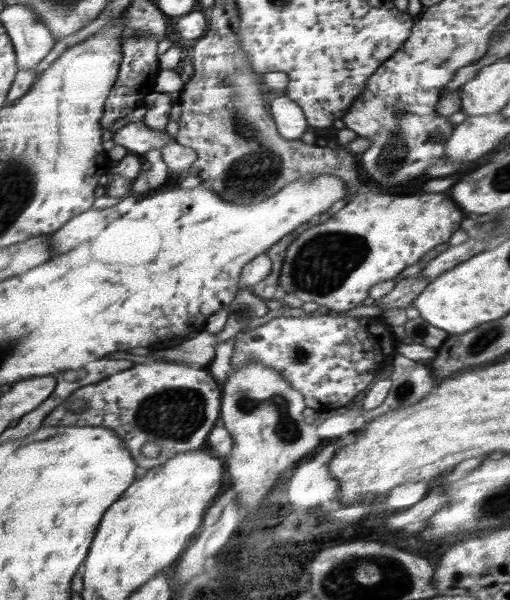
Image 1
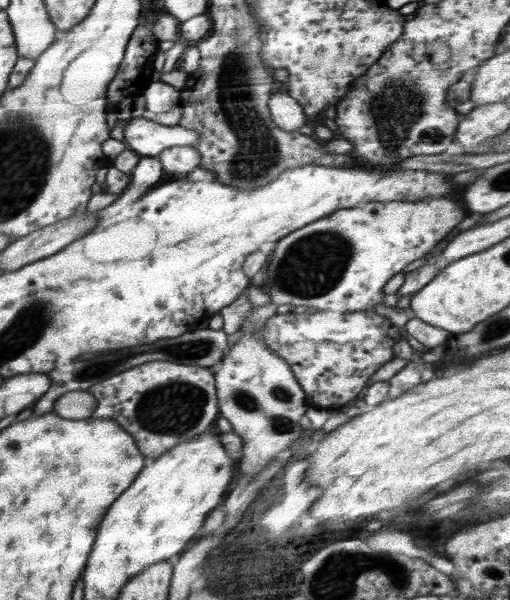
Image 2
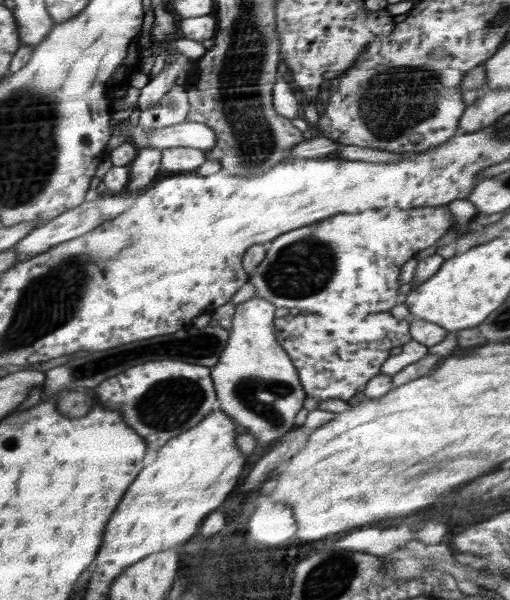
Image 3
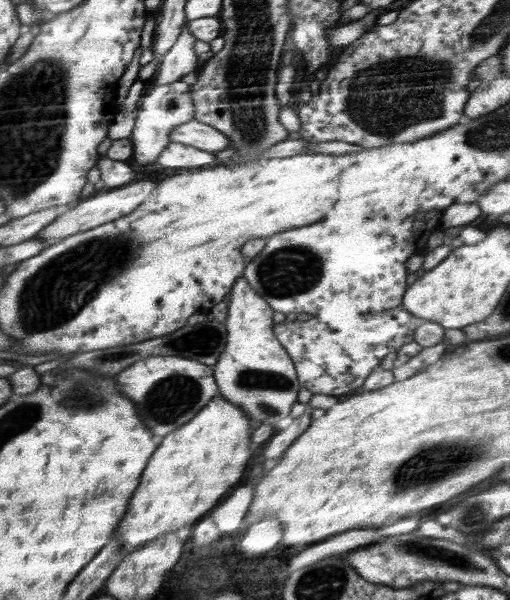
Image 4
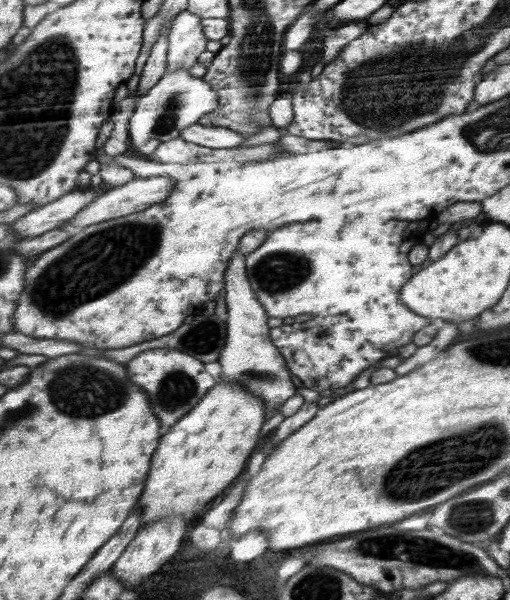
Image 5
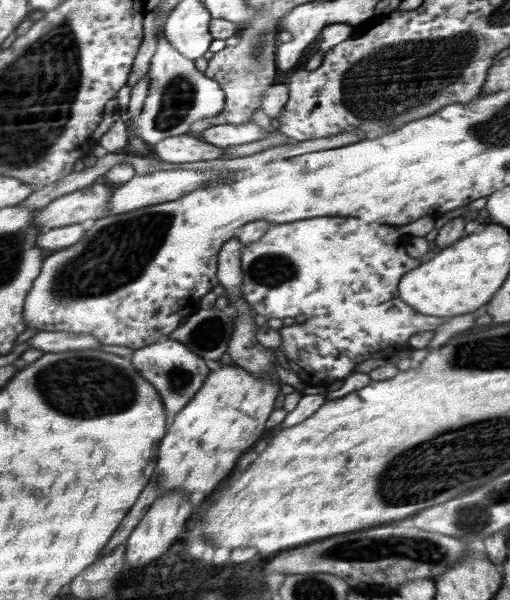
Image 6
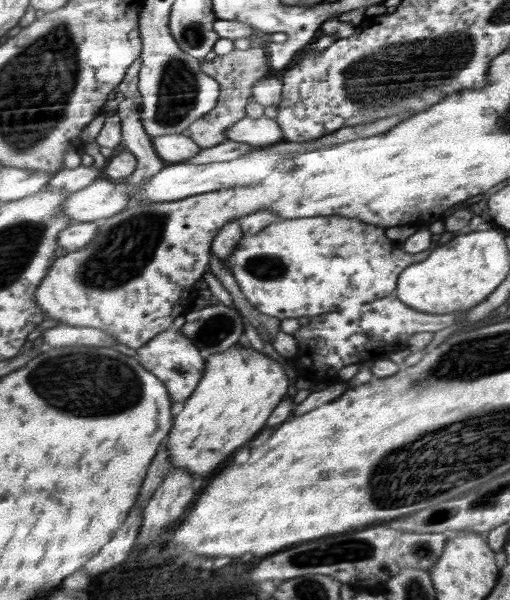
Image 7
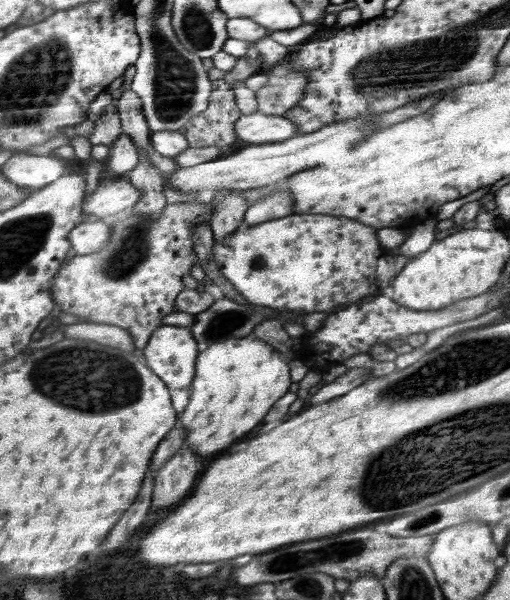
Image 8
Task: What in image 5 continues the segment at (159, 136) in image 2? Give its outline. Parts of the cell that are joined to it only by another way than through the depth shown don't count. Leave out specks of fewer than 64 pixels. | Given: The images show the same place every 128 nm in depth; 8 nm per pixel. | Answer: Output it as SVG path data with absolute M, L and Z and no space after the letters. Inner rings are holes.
M193 124L182 130L179 137L208 148L240 147L245 141L244 135L221 126L202 126Z

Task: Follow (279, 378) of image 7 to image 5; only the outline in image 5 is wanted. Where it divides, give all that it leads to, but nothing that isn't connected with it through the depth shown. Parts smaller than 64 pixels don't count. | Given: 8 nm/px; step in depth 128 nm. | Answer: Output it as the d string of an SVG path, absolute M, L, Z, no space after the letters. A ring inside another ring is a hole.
M236 381L216 383L204 398L192 408L184 418L180 418L168 432L159 439L160 446L152 456L152 468L144 484L144 492L135 506L142 507L140 528L150 521L156 521L166 515L192 516L208 504L214 496L218 496L244 468L248 456L256 448L260 428L266 420L264 402L250 393L244 385Z

